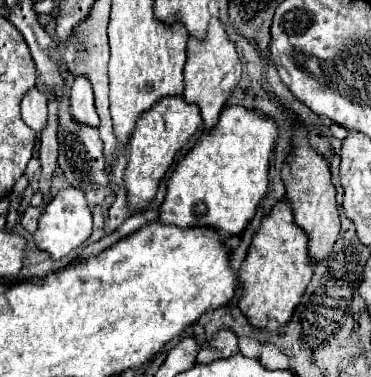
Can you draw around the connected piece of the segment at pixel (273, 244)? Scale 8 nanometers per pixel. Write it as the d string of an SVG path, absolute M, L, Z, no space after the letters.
M286 201L274 205L272 213L262 219L258 233L252 239L248 255L238 271L242 281L242 297L238 301L240 311L252 327L266 329L270 321L284 325L290 321L296 305L300 305L304 289L312 279L312 265L306 249L308 237L294 223L292 209Z

